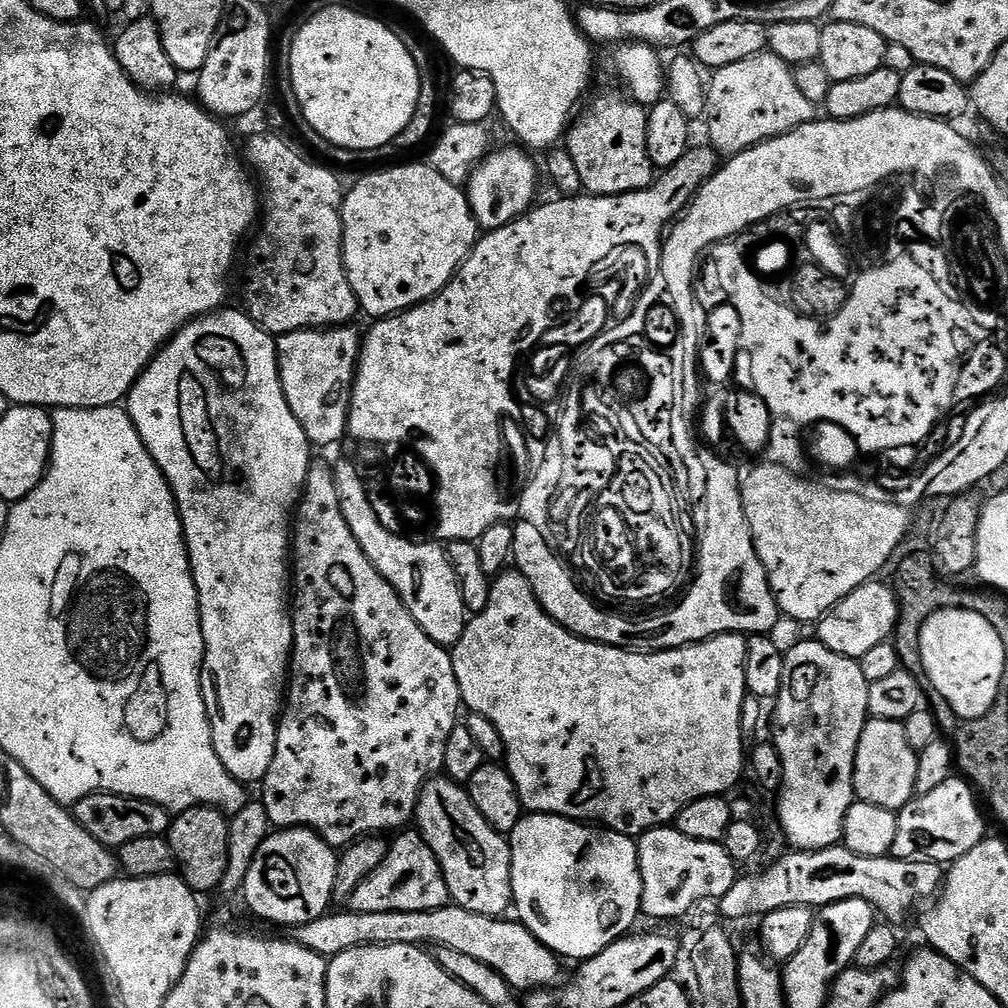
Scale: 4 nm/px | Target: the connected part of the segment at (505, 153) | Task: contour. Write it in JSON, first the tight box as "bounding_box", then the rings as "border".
{"bounding_box":[466,147,536,229],"border":[[[523,147],[500,148],[489,151],[468,179],[466,195],[477,225],[481,229],[501,228],[533,207],[536,196],[536,164]]]}

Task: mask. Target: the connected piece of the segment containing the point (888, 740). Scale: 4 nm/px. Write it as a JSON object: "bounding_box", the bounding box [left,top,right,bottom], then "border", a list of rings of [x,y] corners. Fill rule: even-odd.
{"bounding_box":[852,719,918,810],"border":[[[869,719],[858,742],[852,785],[856,800],[865,800],[874,806],[899,810],[916,796],[918,753],[906,742],[903,723],[898,720]]]}

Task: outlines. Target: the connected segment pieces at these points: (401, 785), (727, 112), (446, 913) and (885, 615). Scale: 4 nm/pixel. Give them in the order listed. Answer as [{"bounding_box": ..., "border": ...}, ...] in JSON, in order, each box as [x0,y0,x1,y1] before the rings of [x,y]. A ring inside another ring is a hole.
[{"bounding_box":[262,459,462,850],"border":[[[313,459],[309,463],[302,499],[294,513],[294,595],[290,600],[290,611],[292,614],[290,679],[286,684],[282,715],[276,725],[274,762],[270,762],[270,770],[266,770],[262,781],[262,789],[264,788],[262,803],[269,816],[271,827],[276,830],[311,828],[332,848],[343,850],[355,840],[372,838],[377,834],[388,834],[384,832],[390,831],[391,828],[400,830],[411,825],[420,801],[420,791],[443,769],[446,742],[450,742],[450,734],[458,726],[456,715],[462,712],[458,678],[454,674],[451,651],[440,644],[435,644],[424,633],[422,626],[414,622],[410,610],[406,610],[402,598],[398,598],[394,586],[390,586],[390,582],[382,578],[382,574],[373,566],[370,558],[366,558],[358,538],[354,538],[342,514],[333,465],[331,463],[328,465],[324,460]]]},{"bounding_box":[703,51,817,158],"border":[[[770,51],[759,52],[754,58],[742,58],[742,62],[734,62],[725,68],[717,68],[711,73],[710,83],[706,88],[703,119],[708,120],[707,143],[715,148],[717,153],[731,158],[738,152],[745,152],[763,140],[773,140],[787,132],[793,132],[804,124],[811,124],[817,119],[817,105],[812,104],[798,90],[794,83],[794,71],[782,58]]]},{"bounding_box":[294,903,561,994],"border":[[[449,903],[438,910],[390,910],[386,914],[358,914],[341,910],[329,911],[314,918],[314,922],[300,924],[294,929],[295,943],[325,958],[346,950],[366,946],[435,946],[458,950],[490,966],[513,990],[527,994],[541,988],[554,988],[561,983],[561,957],[552,952],[519,919],[474,914],[457,904]],[[432,944],[432,945],[428,945]]]},{"bounding_box":[818,578,900,662],"border":[[[873,578],[866,584],[859,584],[846,598],[842,598],[833,608],[819,620],[818,639],[834,654],[842,654],[846,658],[859,662],[862,654],[878,646],[878,642],[889,639],[895,633],[896,620],[900,616],[898,597],[891,587],[879,584]]]}]

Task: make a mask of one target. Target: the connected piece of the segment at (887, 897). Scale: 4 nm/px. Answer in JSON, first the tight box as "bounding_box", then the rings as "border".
{"bounding_box":[718,843,945,926],"border":[[[843,843],[813,852],[788,850],[777,864],[753,876],[737,875],[734,886],[718,901],[720,912],[728,920],[744,920],[747,916],[762,918],[767,912],[790,906],[819,910],[827,904],[850,898],[869,900],[887,923],[900,926],[919,900],[931,901],[939,893],[945,869],[925,860],[897,860],[895,856],[866,858],[854,854]]]}

